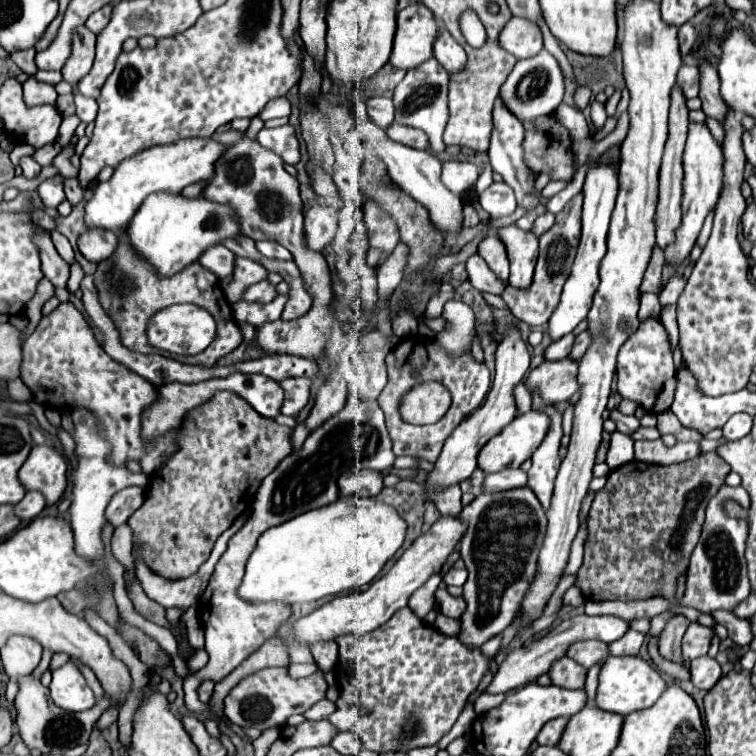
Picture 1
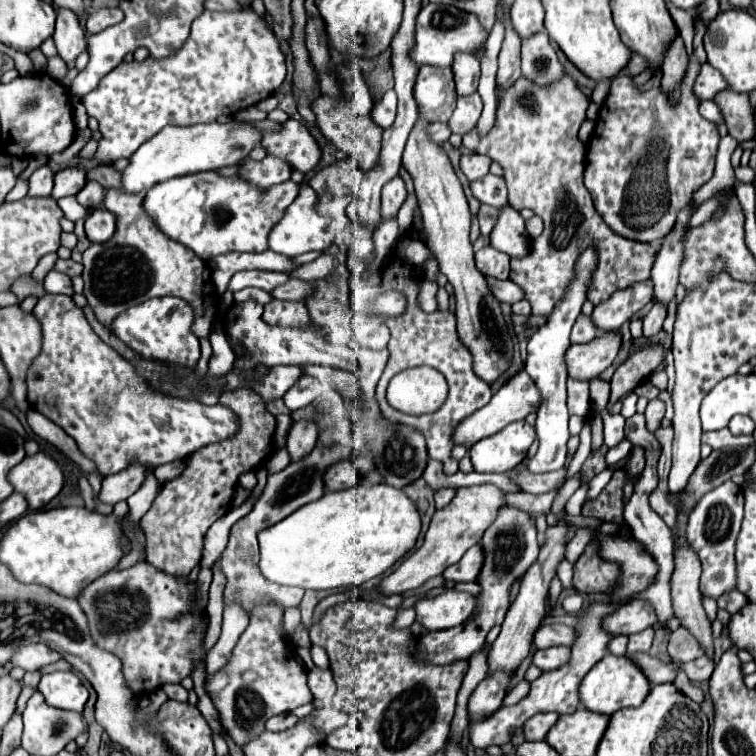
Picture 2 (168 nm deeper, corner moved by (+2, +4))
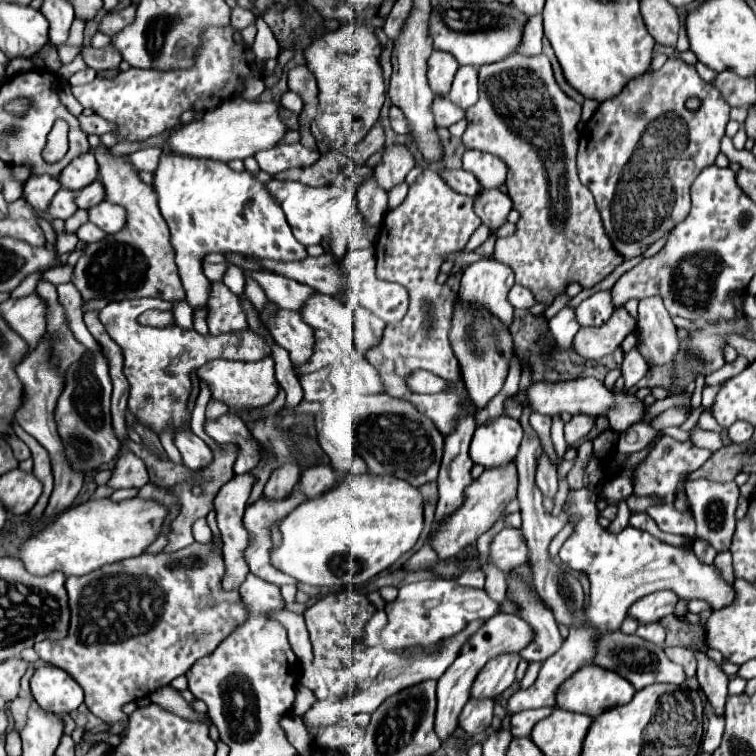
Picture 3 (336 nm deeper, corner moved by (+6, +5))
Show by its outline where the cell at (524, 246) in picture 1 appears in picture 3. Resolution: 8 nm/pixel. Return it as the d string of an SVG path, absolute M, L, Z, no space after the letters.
M481 190L481 196L475 196L475 206L473 206L481 222L491 230L499 228L507 220L511 208L513 208L511 198L501 190Z

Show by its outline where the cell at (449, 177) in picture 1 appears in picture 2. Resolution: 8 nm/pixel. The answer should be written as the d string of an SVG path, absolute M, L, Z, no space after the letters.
M477 153L461 155L461 161L459 161L459 167L465 173L469 183L485 177L489 173L489 165L491 165L491 159L485 155L477 155Z

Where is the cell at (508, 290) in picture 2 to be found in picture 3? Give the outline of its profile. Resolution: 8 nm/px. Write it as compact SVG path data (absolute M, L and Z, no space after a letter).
M515 284L509 292L509 302L515 308L531 308L537 304L537 300L533 300L533 292L529 292L529 288Z

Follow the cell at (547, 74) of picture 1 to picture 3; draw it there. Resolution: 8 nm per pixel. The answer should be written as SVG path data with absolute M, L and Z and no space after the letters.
M537 14L537 16L531 16L523 28L523 44L519 48L519 54L525 54L525 56L541 54L541 40L543 40L543 20L541 20L541 14Z

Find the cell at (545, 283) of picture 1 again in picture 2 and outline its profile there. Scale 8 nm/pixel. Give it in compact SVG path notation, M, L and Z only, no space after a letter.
M569 75L547 89L539 89L531 81L519 79L501 95L497 121L491 133L479 137L473 129L463 135L465 149L487 155L501 165L509 189L509 205L515 209L533 209L545 223L543 233L531 241L529 257L511 261L509 279L523 289L525 299L531 303L531 315L547 317L553 311L571 281L569 277L573 277L577 255L587 245L595 245L599 251L593 285L587 295L593 305L607 301L615 291L647 281L657 257L651 243L629 241L613 233L593 207L591 195L583 185L585 145L577 139L587 105L589 99Z

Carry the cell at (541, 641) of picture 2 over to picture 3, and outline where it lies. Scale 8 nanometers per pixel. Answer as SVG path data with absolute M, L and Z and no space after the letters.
M499 612L493 618L489 618L461 648L459 656L455 662L445 670L445 674L437 682L437 714L435 714L435 732L441 740L449 738L449 734L457 728L457 718L461 714L461 708L469 700L469 688L473 680L477 678L477 672L493 658L499 654L509 654L509 652L521 652L529 642L533 640L533 630L529 624L519 620L513 614Z

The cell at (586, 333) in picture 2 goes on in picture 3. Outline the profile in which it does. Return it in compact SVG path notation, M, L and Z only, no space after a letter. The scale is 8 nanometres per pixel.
M611 290L597 292L577 306L577 320L581 326L601 326L611 318L613 310Z

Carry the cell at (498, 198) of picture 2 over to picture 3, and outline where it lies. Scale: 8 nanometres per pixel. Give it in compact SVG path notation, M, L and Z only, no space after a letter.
M443 168L439 172L441 172L441 178L449 184L449 188L453 188L455 192L475 196L481 190L477 178L467 170L447 170L447 168Z

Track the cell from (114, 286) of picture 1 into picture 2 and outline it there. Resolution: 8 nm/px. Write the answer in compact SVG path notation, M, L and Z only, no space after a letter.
M109 189L105 193L103 207L115 215L117 229L109 241L91 245L83 253L83 295L87 297L99 323L103 323L107 329L111 329L113 317L131 305L139 305L159 295L181 297L195 309L196 318L191 330L199 339L209 339L221 301L211 283L211 269L191 249L165 237L145 215L141 201L143 195L129 195L121 189Z

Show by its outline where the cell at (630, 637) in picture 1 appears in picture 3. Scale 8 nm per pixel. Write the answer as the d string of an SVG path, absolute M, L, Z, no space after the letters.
M659 622L657 624L641 624L637 628L637 636L663 646L663 642L665 642L665 628Z

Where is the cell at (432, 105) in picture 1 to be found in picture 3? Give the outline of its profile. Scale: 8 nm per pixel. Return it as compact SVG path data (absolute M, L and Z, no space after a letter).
M433 52L429 58L429 68L427 68L427 80L433 90L433 94L443 96L451 88L451 80L459 68L457 60L449 56L449 52Z

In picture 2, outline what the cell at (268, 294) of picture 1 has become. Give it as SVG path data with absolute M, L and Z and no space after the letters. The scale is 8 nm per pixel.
M289 279L285 285L279 285L271 291L275 299L287 299L287 301L303 301L311 293L311 285L307 281Z

